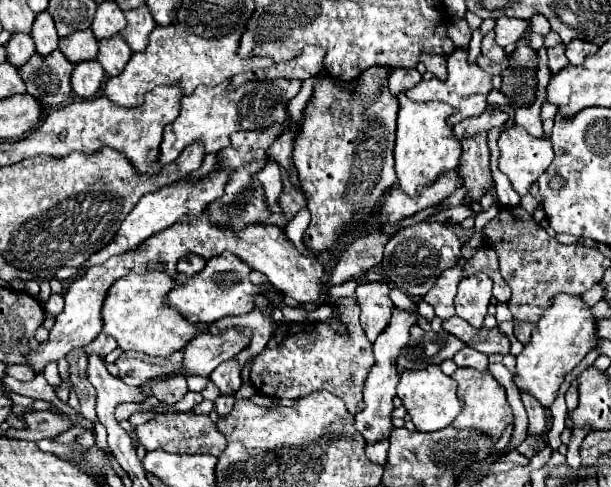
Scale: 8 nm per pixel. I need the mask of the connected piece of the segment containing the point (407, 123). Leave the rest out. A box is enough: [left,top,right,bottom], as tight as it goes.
[396,92,460,196]

